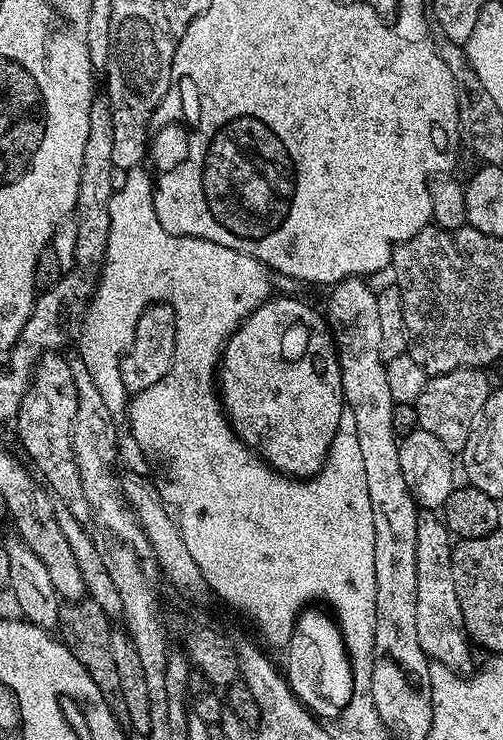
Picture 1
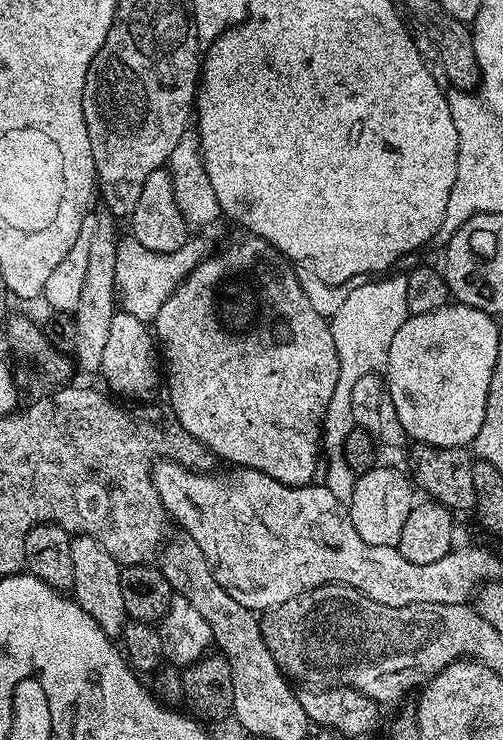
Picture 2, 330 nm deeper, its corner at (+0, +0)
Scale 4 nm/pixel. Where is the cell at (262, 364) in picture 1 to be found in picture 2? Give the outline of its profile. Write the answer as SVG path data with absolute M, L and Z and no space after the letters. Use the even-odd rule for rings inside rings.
M240 234L229 248L220 253L209 255L195 270L184 279L162 302L162 310L158 310L154 321L154 336L164 347L162 364L166 369L166 392L174 415L198 442L207 446L213 457L229 460L229 465L241 468L253 468L278 482L288 484L292 488L301 488L303 484L313 483L318 476L318 464L322 456L322 429L326 406L330 406L330 398L334 398L334 386L338 386L338 350L334 350L334 338L329 321L310 306L310 298L302 294L302 288L296 277L293 265L272 244L251 234Z

